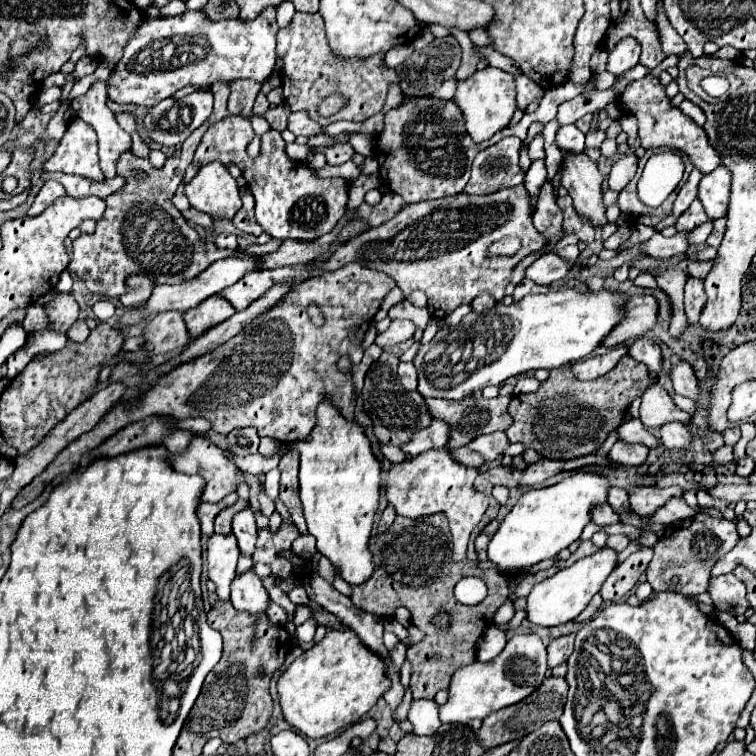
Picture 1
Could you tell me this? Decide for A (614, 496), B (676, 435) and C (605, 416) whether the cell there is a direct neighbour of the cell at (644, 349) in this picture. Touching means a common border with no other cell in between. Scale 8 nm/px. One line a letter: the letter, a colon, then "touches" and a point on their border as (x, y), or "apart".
A: apart
B: apart
C: touches (642, 363)

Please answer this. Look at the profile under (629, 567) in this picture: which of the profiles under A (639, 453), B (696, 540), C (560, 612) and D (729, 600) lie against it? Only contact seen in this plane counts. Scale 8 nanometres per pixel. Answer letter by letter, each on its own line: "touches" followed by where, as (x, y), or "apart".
A: apart
B: touches (649, 562)
C: touches (607, 578)
D: apart

